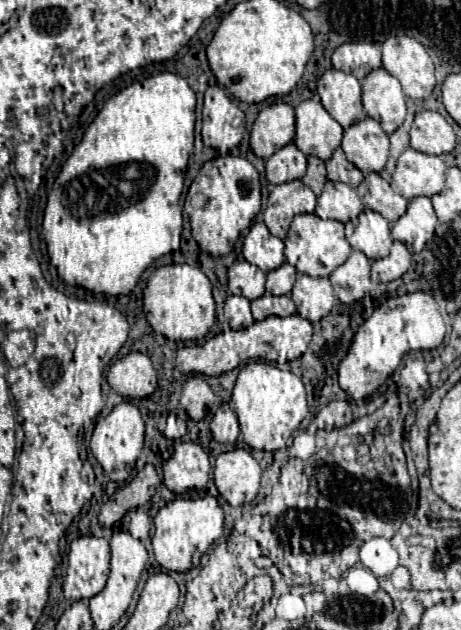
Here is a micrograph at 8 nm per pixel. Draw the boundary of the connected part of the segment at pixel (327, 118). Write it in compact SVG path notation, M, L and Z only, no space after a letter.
M318 98L304 100L296 106L296 136L294 144L304 152L328 160L340 146L342 126L324 110Z

